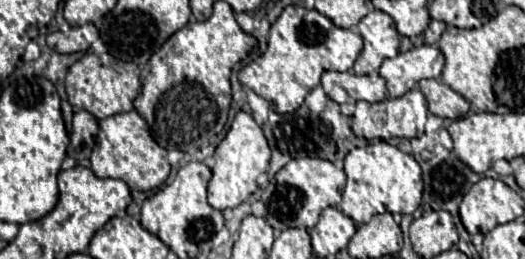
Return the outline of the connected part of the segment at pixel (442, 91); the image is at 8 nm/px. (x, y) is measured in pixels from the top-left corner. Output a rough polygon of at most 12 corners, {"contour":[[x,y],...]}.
{"contour":[[439,79],[419,81],[429,111],[459,119],[469,113],[465,97]]}

